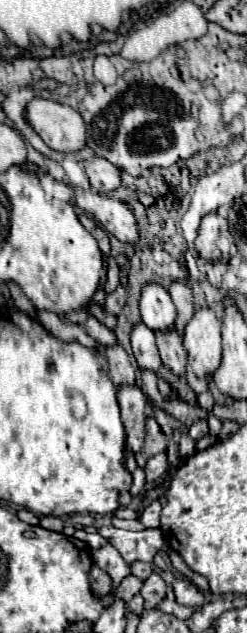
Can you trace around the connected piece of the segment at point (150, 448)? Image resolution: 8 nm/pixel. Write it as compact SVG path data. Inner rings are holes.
M147 418L145 448L135 456L135 458L137 458L137 466L143 468L149 458L153 458L153 456L159 454L159 452L165 452L165 448L167 448L167 436L161 432L159 424L155 422L155 418Z

